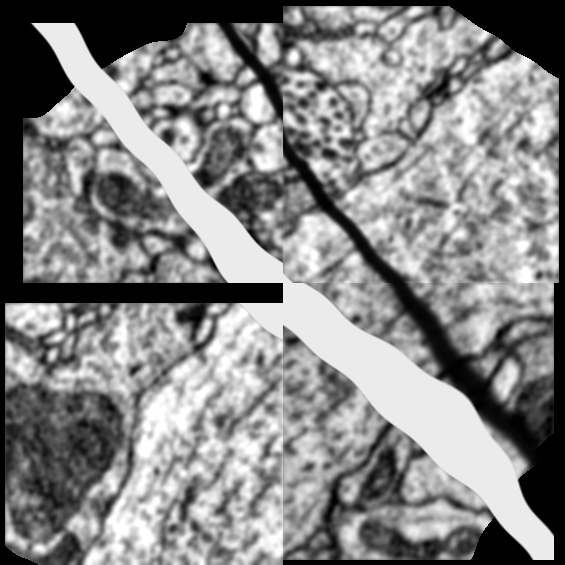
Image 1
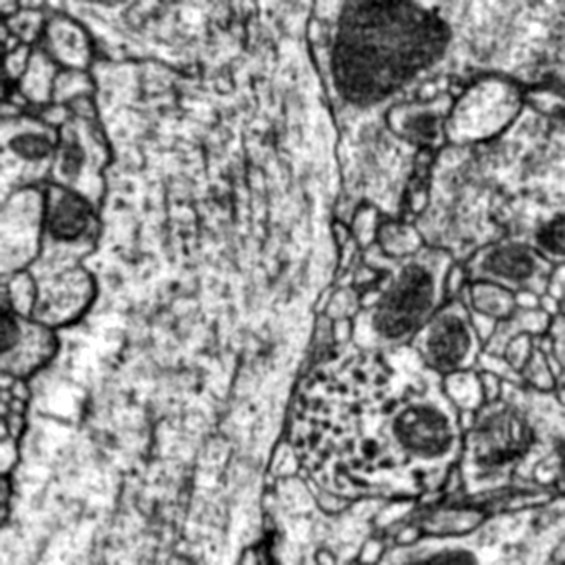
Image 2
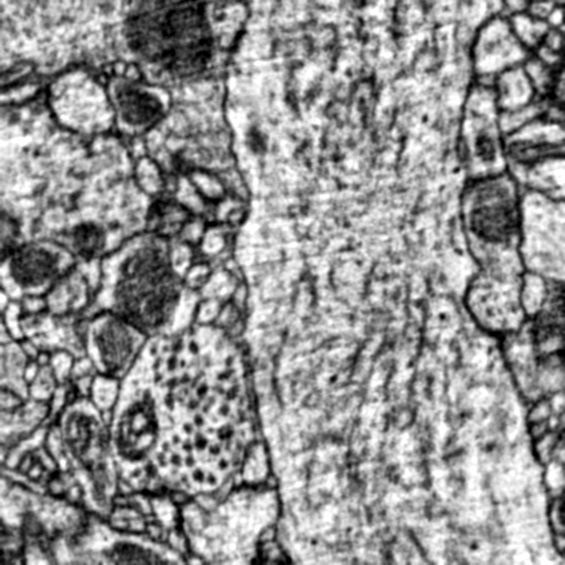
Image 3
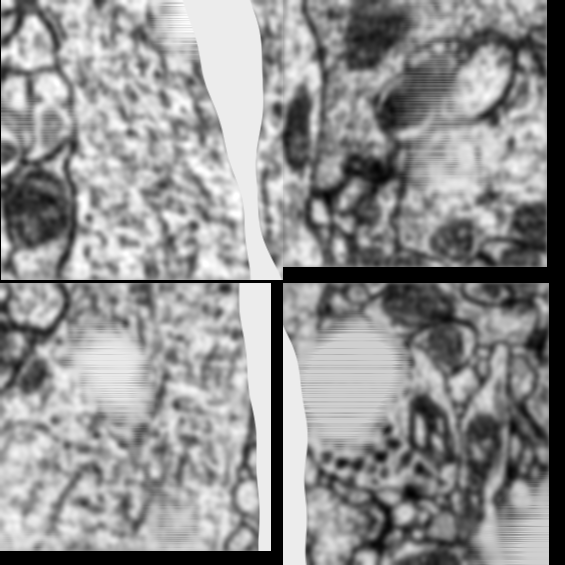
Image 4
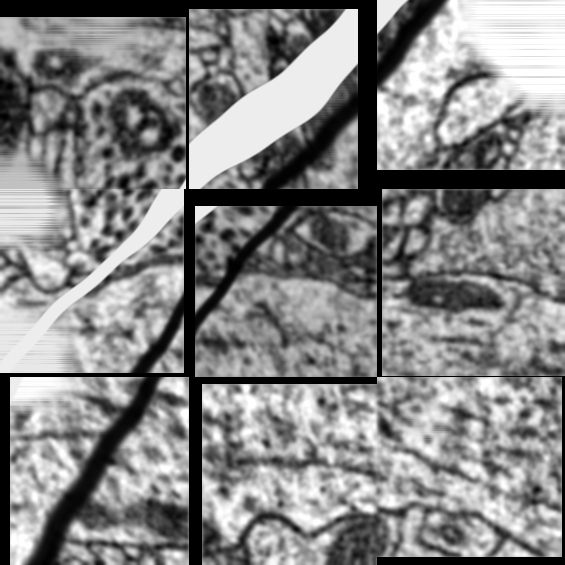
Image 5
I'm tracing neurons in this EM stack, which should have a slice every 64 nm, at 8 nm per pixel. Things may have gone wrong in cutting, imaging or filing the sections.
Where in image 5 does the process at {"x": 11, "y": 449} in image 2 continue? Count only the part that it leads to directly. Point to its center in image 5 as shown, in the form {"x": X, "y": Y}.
{"x": 80, "y": 550}

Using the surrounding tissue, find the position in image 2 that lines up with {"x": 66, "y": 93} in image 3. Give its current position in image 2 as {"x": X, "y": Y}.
{"x": 499, "y": 98}

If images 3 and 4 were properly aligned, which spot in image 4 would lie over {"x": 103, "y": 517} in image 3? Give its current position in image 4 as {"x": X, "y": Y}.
{"x": 471, "y": 530}

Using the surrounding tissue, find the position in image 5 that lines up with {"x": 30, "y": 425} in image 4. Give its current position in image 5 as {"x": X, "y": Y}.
{"x": 106, "y": 489}

